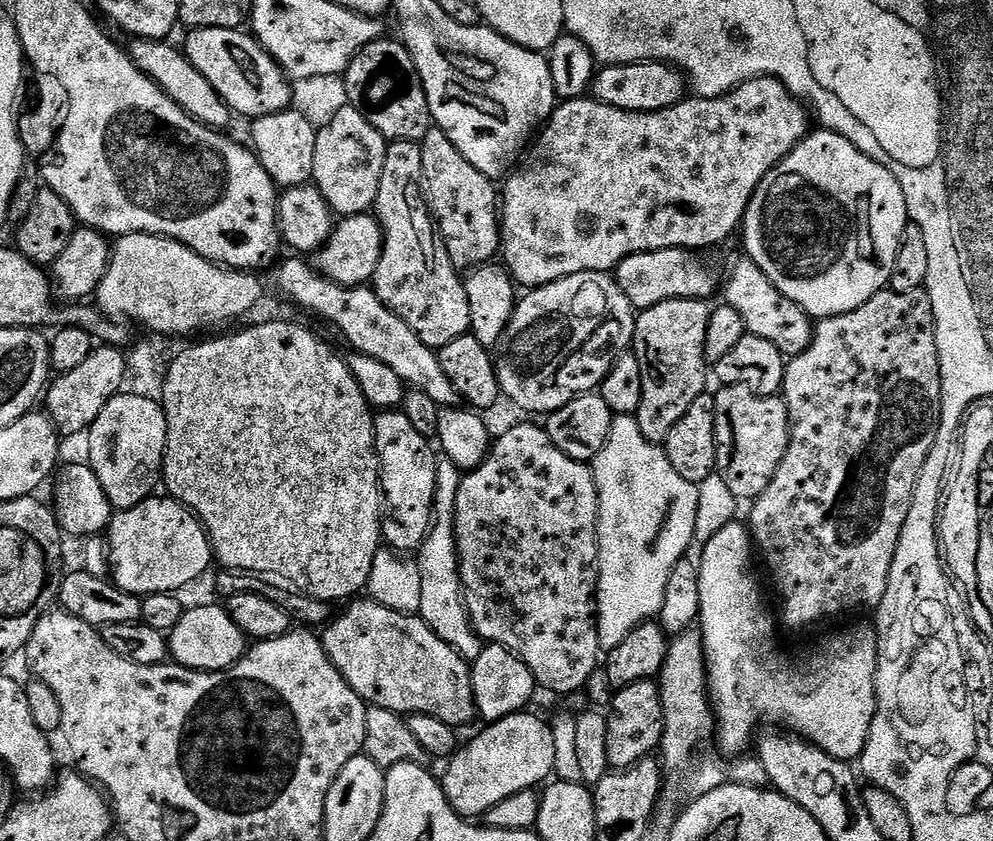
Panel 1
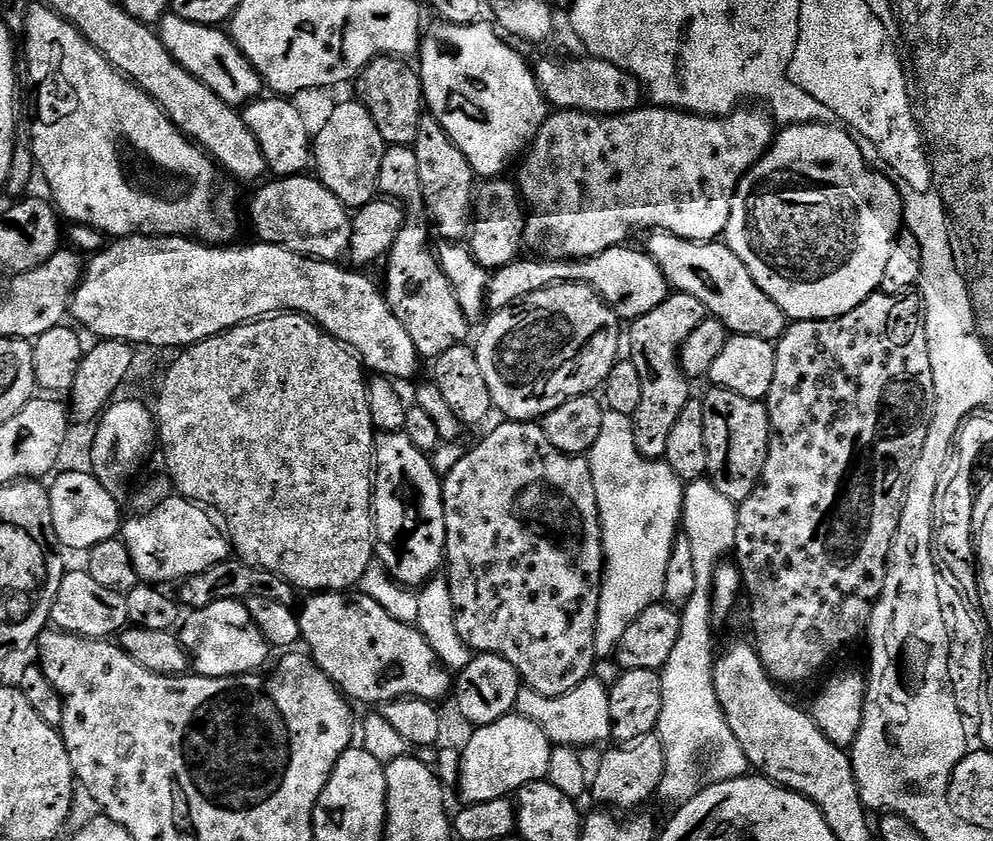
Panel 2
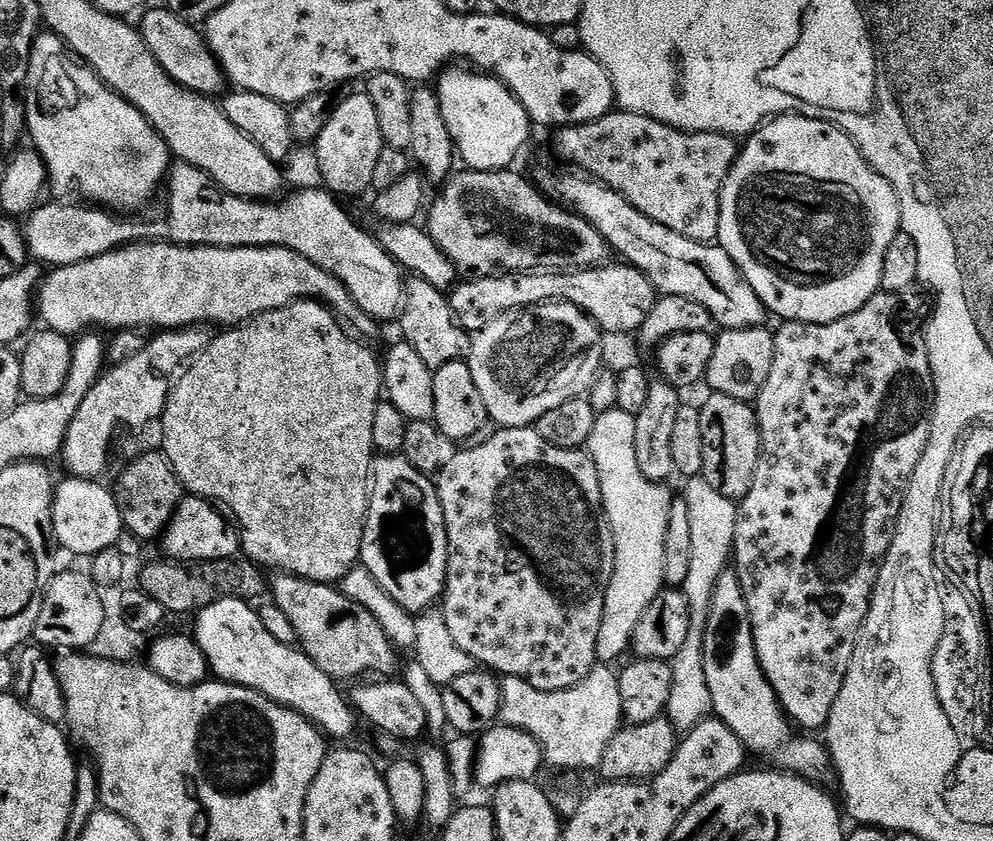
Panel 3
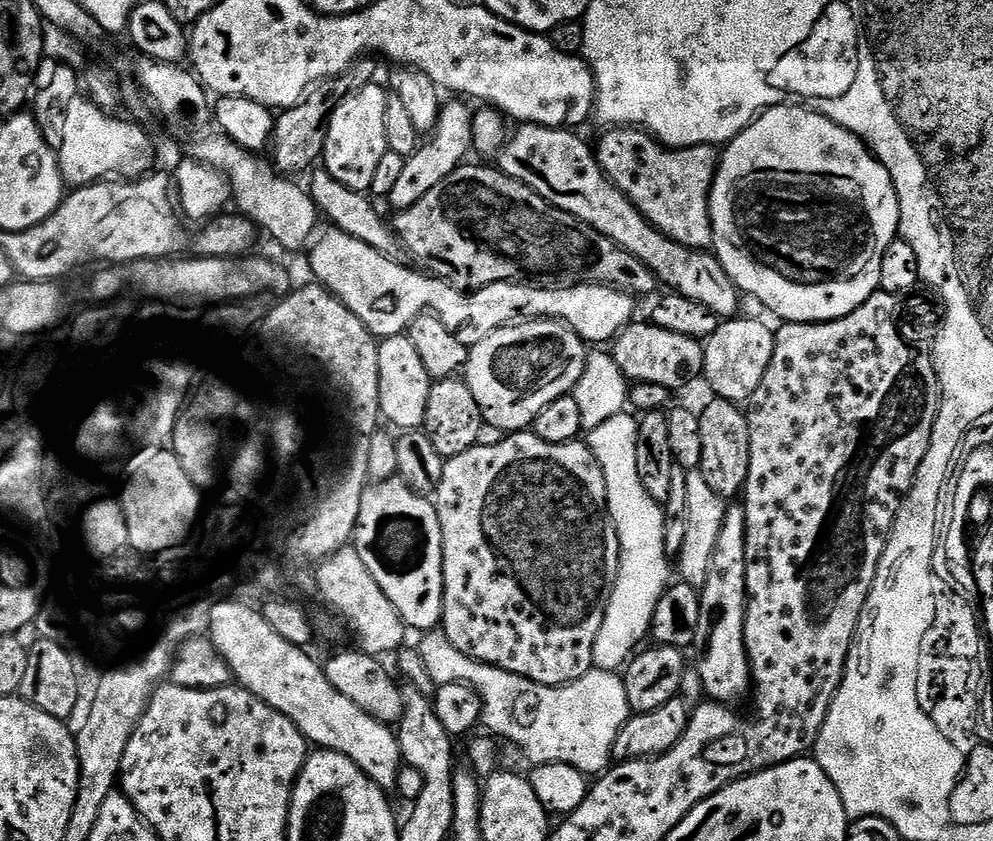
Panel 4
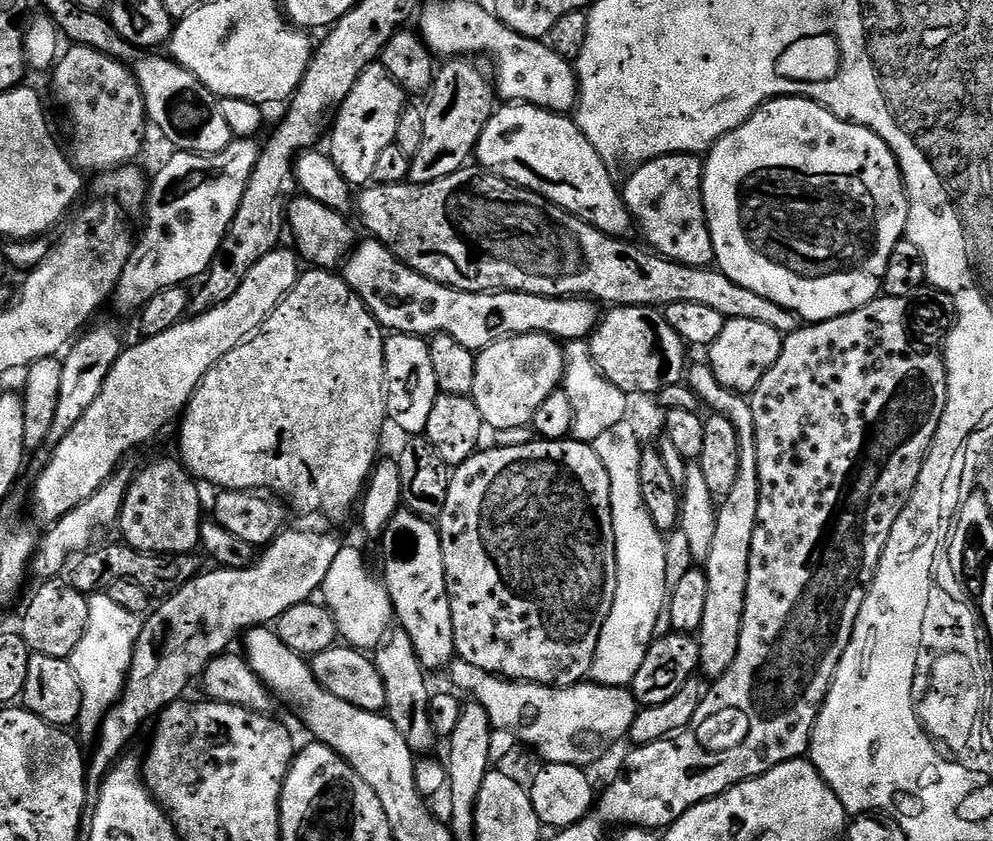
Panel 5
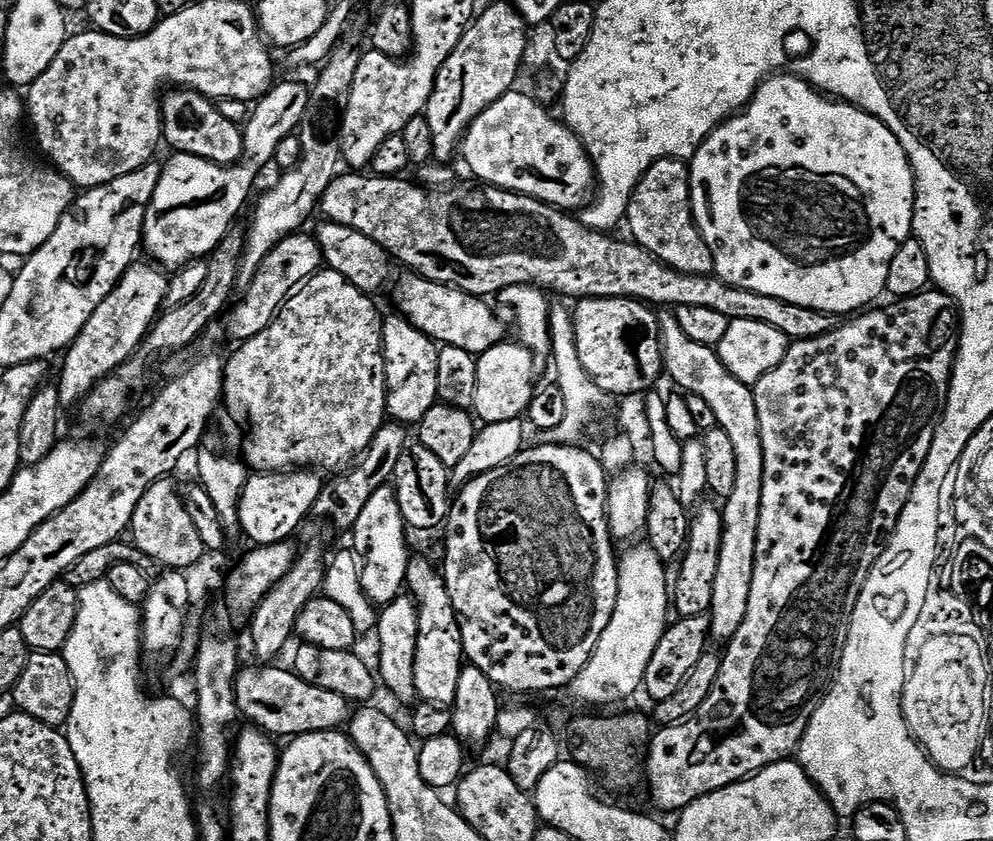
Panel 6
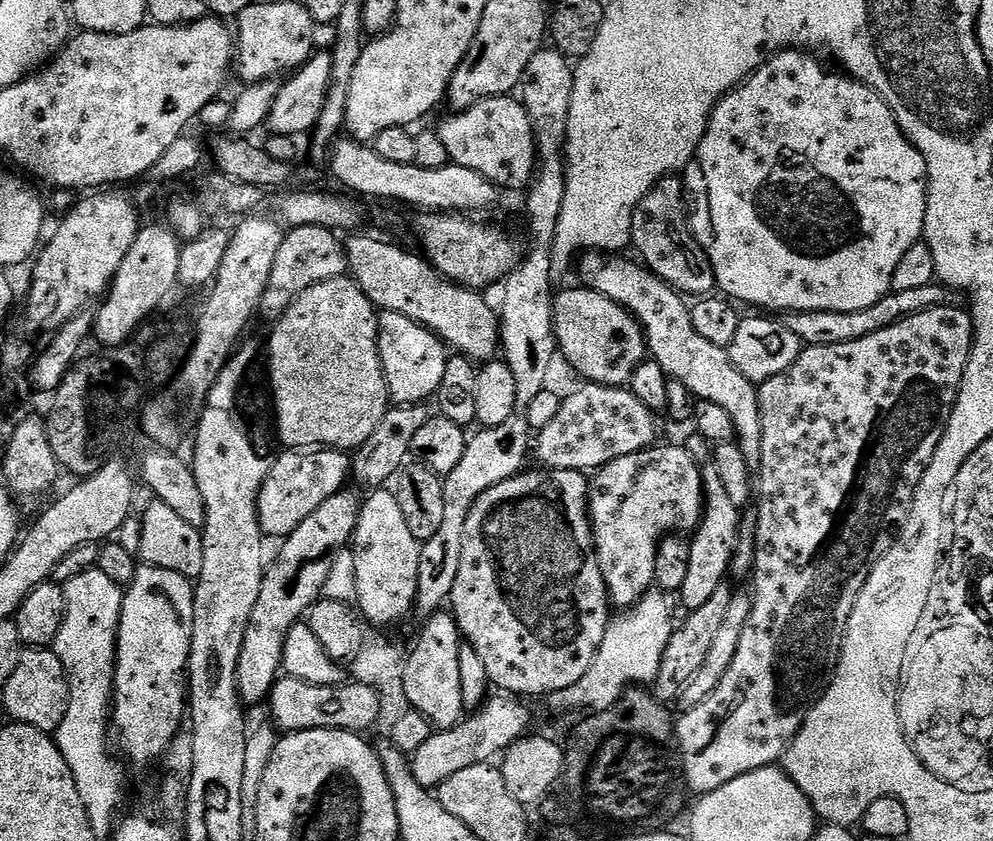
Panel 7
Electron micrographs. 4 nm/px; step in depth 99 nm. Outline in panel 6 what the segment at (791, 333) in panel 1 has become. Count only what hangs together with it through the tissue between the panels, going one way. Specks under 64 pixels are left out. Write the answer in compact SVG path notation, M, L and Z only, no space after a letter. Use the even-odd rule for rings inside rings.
M519 90L508 92L498 102L494 102L470 127L462 141L462 157L468 163L475 179L482 184L492 184L496 188L504 188L507 192L517 192L523 196L533 196L543 204L551 204L561 210L583 210L592 203L596 190L596 170L592 159L582 146L582 142L572 133L563 119L551 116L543 103L535 95Z

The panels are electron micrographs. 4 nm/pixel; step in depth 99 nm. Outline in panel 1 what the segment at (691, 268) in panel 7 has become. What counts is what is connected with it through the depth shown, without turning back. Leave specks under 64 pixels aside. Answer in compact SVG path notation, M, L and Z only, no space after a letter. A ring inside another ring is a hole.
M759 76L753 80L747 80L745 84L739 84L733 92L727 92L718 98L702 98L701 96L685 98L679 104L657 112L618 110L614 106L606 106L595 98L563 101L539 129L534 143L527 149L519 167L503 181L505 184L504 188L502 184L502 223L500 225L502 263L508 269L509 276L521 289L531 290L546 286L550 282L558 282L558 278L566 278L570 274L611 273L622 261L634 254L657 252L667 248L689 250L712 248L715 244L730 239L735 232L737 235L750 198L756 192L756 187L760 185L762 178L766 178L770 169L788 156L790 150L794 150L794 146L798 146L808 135L810 131L808 116L810 120L809 109L790 94L790 90L783 82L774 79L773 76Z

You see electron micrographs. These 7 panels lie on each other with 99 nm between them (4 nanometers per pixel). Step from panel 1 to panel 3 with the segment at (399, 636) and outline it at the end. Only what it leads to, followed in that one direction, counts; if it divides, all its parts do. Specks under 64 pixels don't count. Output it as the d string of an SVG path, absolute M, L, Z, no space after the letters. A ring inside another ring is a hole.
M277 571L270 580L270 600L278 606L278 610L282 610L282 614L286 614L286 618L290 618L300 651L311 658L318 670L322 670L332 680L356 682L361 678L375 676L388 678L395 673L392 671L396 668L396 645L388 641L388 635L382 630L378 618L374 618L374 614L370 614L366 606L358 606L358 602L351 600L339 587L319 584L313 580L304 580L301 576L291 576L289 572Z

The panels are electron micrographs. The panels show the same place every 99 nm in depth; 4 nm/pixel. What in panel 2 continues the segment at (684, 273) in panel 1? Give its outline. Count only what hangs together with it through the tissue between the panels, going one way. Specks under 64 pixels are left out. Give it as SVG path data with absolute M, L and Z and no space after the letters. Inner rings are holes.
M632 247L611 248L589 260L515 260L505 268L495 269L488 285L488 308L509 308L530 294L549 288L551 284L588 284L615 310L621 321L637 320L642 314L650 314L654 306L658 306L668 297L670 285L659 265L652 261L647 251L640 249L639 252Z

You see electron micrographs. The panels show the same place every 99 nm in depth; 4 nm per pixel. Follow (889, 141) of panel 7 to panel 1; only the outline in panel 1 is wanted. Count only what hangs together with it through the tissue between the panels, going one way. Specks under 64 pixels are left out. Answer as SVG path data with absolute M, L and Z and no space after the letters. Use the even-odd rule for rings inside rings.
M809 131L800 144L794 146L794 150L790 150L788 156L778 161L766 174L766 178L762 178L762 182L750 198L742 221L744 248L748 251L745 252L747 259L753 260L762 270L762 274L766 274L768 281L782 294L786 294L786 298L790 298L790 302L798 302L798 306L802 306L802 310L813 318L850 314L850 310L858 310L858 306L870 302L874 294L885 291L890 282L890 274L894 270L894 258L898 258L898 242L902 238L902 230L910 223L906 194L902 194L902 186L898 186L898 178L894 178L894 174L890 174L886 166L862 154L862 150L855 148L849 140L842 138L837 132L819 131Z

